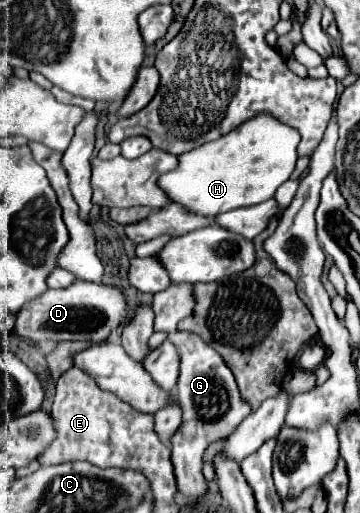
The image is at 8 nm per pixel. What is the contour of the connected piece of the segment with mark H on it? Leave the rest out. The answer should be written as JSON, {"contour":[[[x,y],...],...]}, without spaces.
{"contour":[[[259,114],[251,122],[243,122],[229,134],[197,146],[179,156],[179,166],[161,174],[157,186],[175,204],[197,216],[217,216],[243,206],[253,206],[273,198],[275,190],[289,180],[297,162],[299,132]]]}

